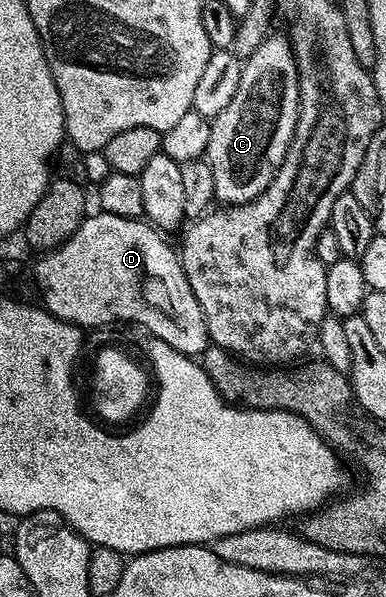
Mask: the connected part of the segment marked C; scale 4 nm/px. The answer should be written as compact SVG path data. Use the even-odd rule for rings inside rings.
M265 37L263 44L253 54L247 55L242 80L238 80L238 92L234 92L234 100L230 100L228 107L211 119L206 161L214 172L216 202L224 206L241 206L252 202L267 188L270 180L274 180L296 131L296 121L300 115L300 81L296 58L292 55L292 43L287 37L272 37Z

